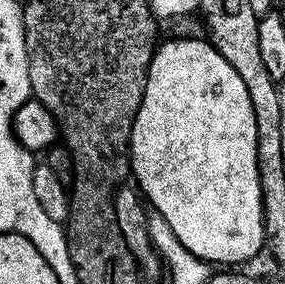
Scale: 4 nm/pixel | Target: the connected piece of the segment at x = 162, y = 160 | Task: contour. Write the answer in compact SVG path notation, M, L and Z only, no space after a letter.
M172 38L169 42L161 41L157 45L156 53L152 56L152 63L148 65L148 79L146 92L140 105L138 116L134 120L132 129L132 149L130 151L130 174L138 187L139 193L146 199L147 205L155 213L170 224L170 232L182 240L182 244L194 256L198 256L209 264L221 262L221 267L236 268L239 262L248 262L259 250L266 246L264 237L264 205L262 204L262 188L258 176L258 148L256 147L256 129L254 128L254 108L250 108L250 92L246 92L246 84L242 84L242 76L234 72L230 64L212 45L211 41L200 38Z

